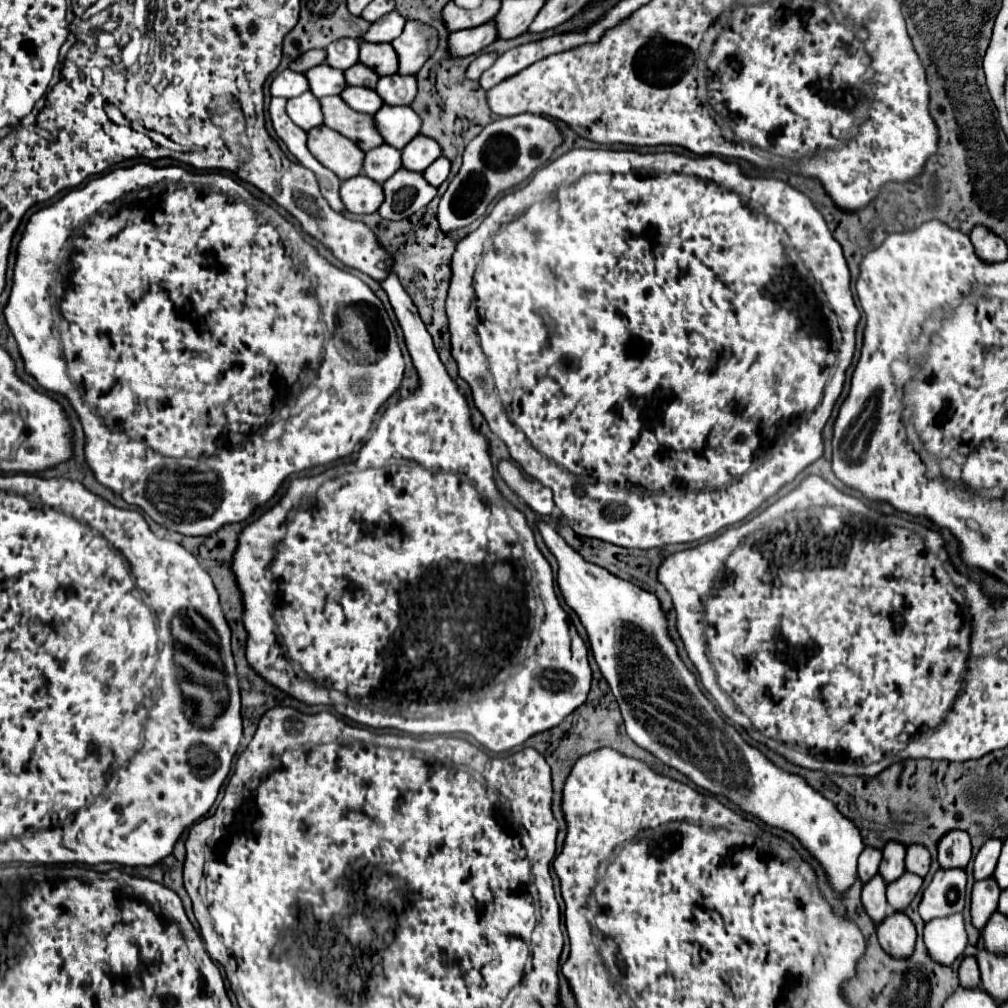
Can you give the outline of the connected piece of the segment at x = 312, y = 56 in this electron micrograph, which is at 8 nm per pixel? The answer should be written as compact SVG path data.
M313 49L313 51L307 51L301 57L297 57L297 61L293 61L289 65L289 69L297 71L297 73L305 73L307 69L317 67L321 63L325 63L325 51L323 49Z

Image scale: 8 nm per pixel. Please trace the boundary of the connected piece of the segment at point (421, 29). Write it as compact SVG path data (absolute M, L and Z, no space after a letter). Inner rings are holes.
M407 21L401 37L391 43L399 57L401 75L415 75L437 49L437 31L419 21Z

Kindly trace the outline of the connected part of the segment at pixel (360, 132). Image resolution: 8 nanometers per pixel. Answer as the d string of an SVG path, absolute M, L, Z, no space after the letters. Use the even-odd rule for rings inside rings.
M323 97L321 111L323 111L323 125L341 133L343 137L349 137L353 143L359 145L359 149L369 151L373 147L383 145L381 135L373 127L373 117L357 113L341 101L341 97Z

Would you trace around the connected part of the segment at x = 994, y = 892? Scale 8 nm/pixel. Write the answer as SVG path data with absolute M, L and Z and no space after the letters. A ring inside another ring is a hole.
M993 877L987 881L977 881L973 885L971 921L973 921L975 929L983 931L989 917L997 911L997 901L999 901L999 887L997 887Z

